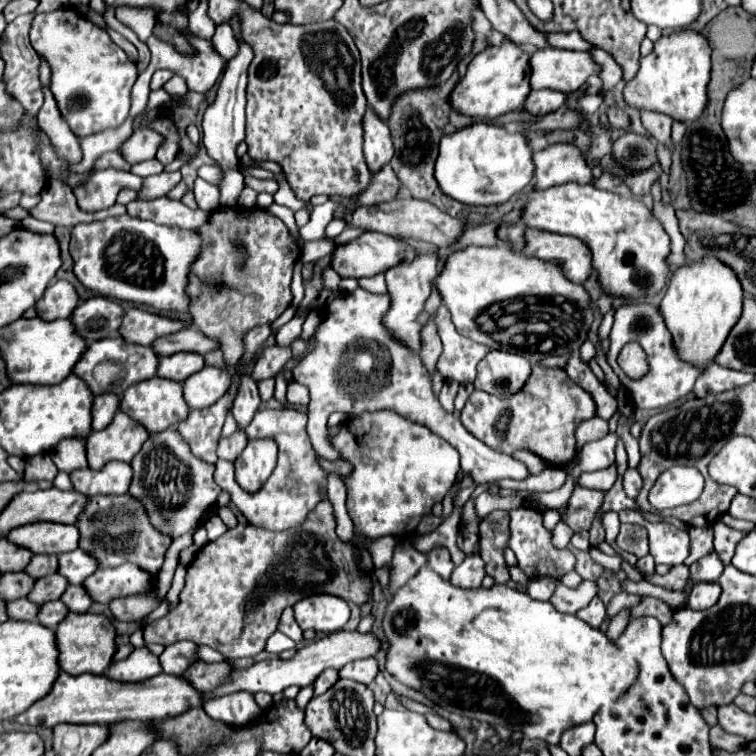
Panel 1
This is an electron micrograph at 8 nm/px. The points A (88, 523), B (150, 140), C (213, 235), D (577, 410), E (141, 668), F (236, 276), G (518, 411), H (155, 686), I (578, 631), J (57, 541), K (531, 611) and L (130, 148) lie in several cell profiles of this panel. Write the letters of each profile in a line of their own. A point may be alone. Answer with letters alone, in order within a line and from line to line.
A
B L
C F
D G
E
H
I K
J

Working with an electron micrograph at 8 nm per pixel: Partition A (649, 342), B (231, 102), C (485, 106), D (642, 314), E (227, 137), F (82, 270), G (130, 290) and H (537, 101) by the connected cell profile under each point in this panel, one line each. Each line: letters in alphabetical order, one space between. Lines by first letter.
A D
B E
C
F G
H

